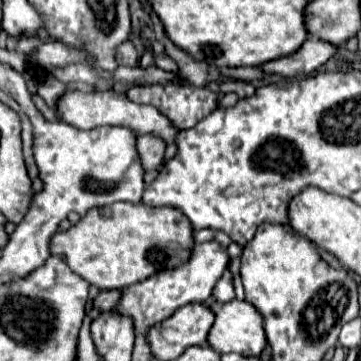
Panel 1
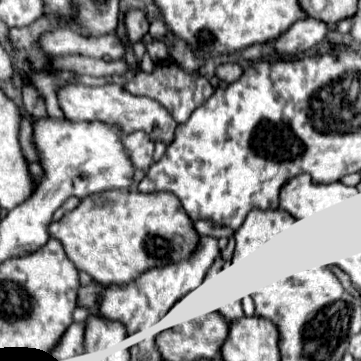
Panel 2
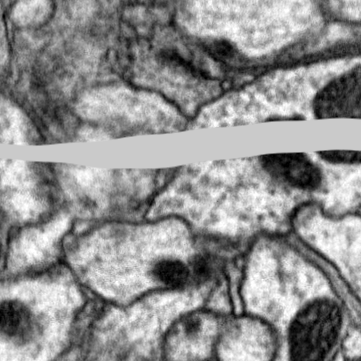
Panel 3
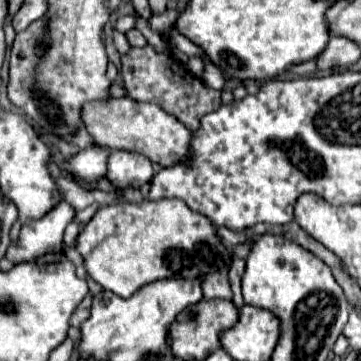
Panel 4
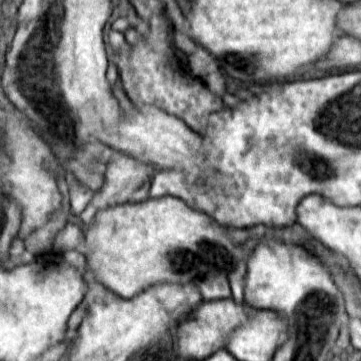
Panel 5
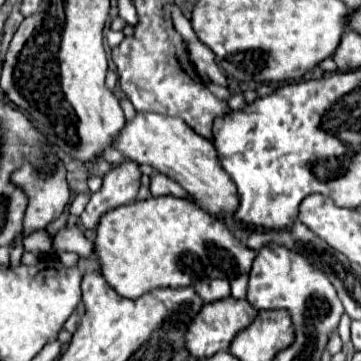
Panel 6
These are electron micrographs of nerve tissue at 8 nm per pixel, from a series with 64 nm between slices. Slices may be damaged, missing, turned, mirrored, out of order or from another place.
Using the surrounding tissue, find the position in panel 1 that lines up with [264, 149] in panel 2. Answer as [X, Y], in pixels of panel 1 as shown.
[272, 160]

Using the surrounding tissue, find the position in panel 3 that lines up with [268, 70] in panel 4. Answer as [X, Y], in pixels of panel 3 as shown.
[269, 59]

